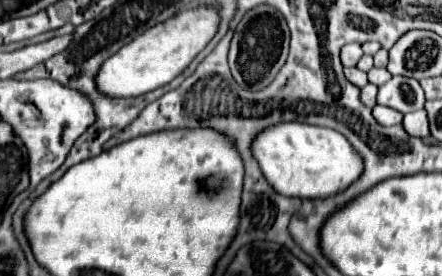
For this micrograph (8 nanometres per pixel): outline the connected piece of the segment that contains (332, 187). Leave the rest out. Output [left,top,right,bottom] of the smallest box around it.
[251,123,363,199]

